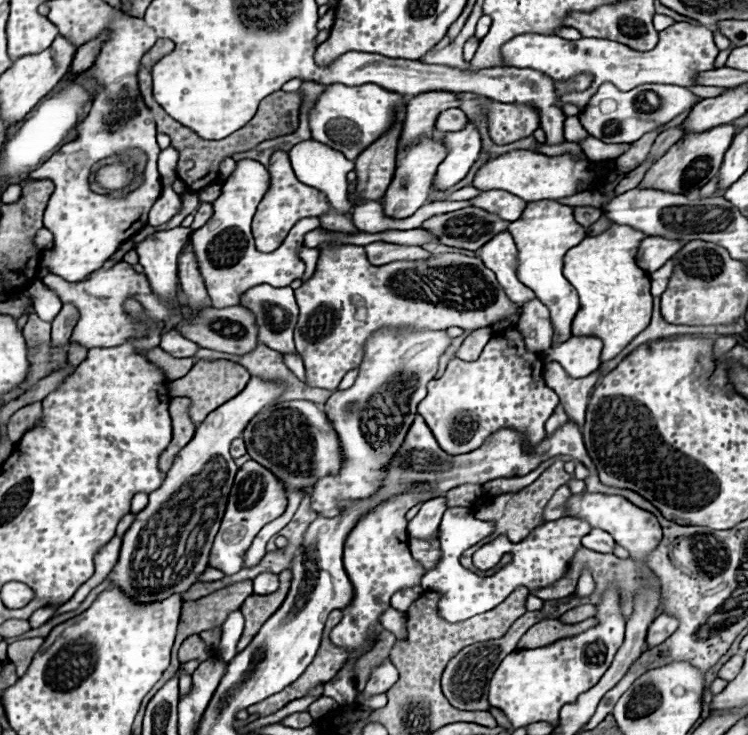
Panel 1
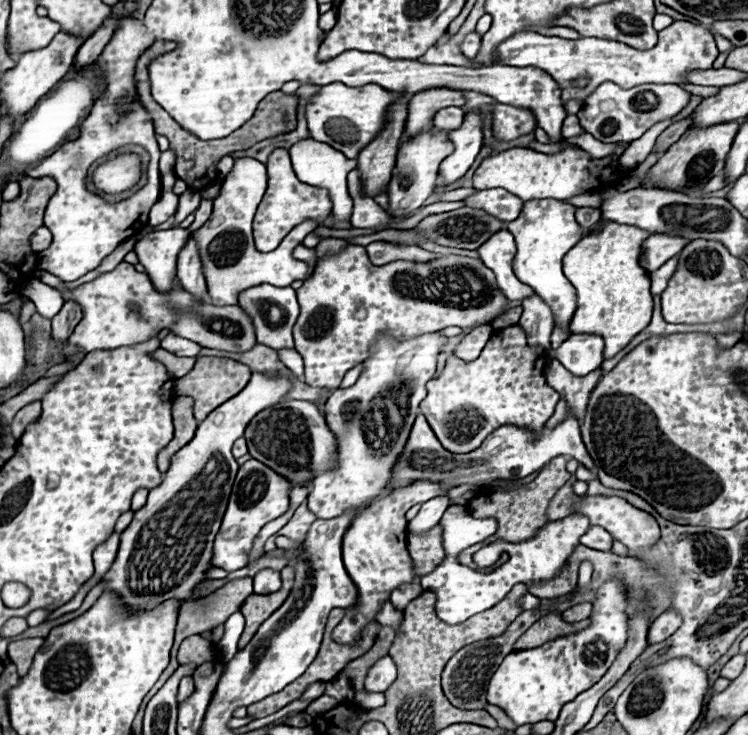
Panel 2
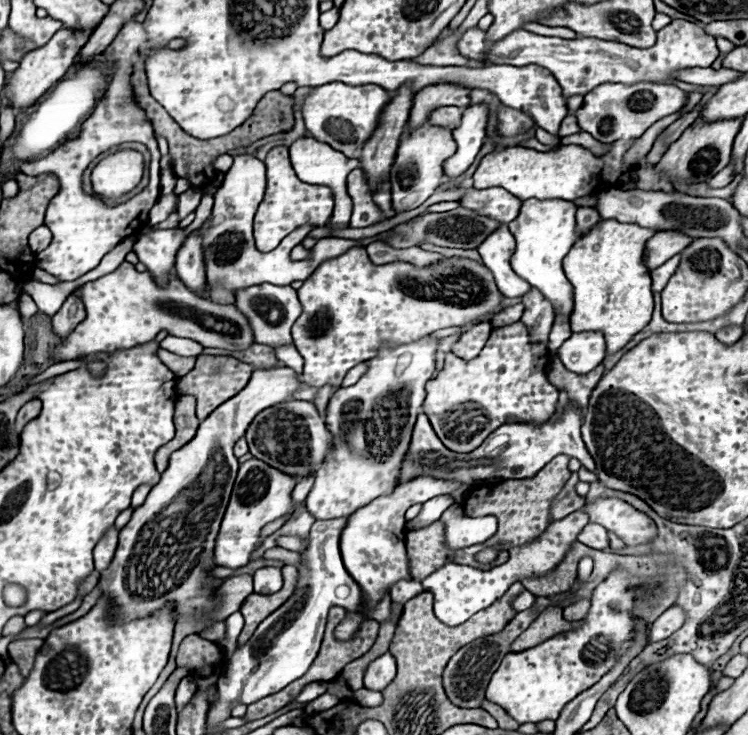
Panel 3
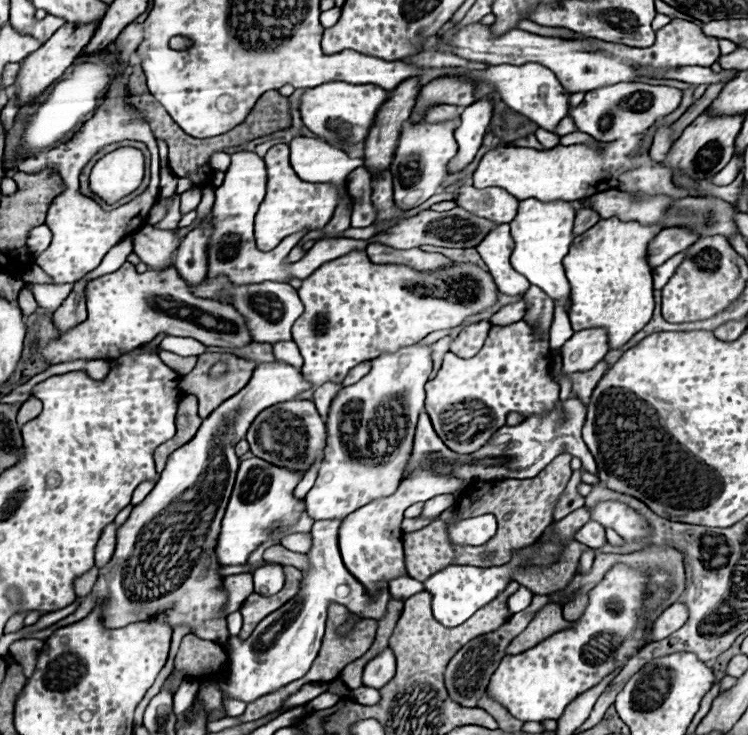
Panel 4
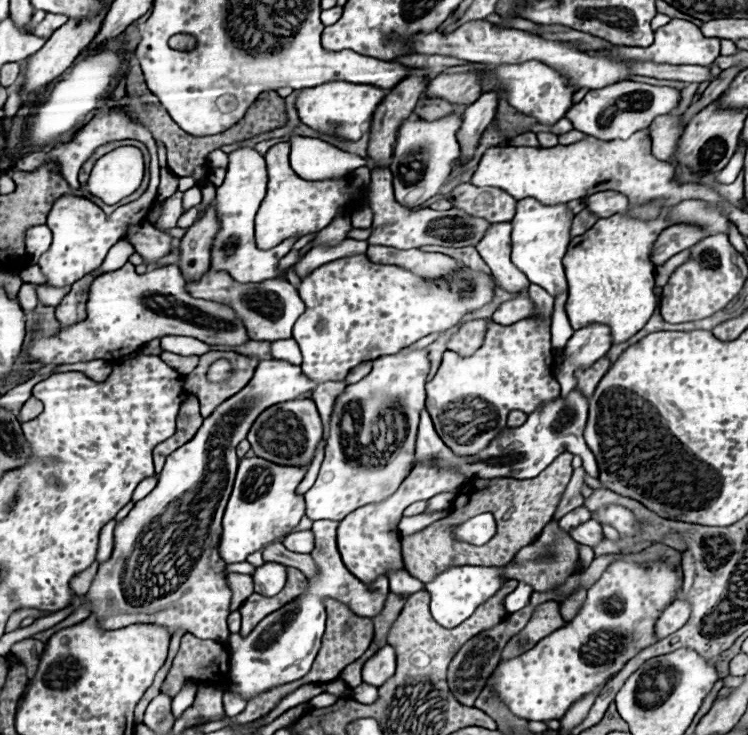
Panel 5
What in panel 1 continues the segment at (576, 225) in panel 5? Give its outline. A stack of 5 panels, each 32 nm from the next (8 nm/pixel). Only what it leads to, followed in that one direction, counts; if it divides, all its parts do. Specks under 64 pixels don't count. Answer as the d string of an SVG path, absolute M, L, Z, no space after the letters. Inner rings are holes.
M578 206L574 214L576 214L578 224L582 224L584 228L590 228L602 216L602 210L600 208L590 208L590 206Z

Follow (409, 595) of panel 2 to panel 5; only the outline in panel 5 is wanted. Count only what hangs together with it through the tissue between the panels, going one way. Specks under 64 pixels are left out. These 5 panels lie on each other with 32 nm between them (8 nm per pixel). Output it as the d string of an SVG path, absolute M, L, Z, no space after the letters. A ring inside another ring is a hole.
M402 568L400 572L398 570L390 572L388 578L390 578L390 590L396 594L414 594L424 590L424 584L418 578L414 578L406 568Z

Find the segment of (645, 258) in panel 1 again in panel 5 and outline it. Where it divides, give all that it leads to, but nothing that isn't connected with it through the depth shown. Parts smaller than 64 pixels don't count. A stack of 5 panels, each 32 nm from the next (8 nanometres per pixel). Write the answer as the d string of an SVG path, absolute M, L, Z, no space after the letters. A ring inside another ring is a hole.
M696 224L670 226L660 234L660 240L656 240L656 244L652 248L652 262L656 266L660 266L670 256L674 256L686 248L692 248L694 244L698 244L706 236L708 234L704 232L704 228L698 228Z

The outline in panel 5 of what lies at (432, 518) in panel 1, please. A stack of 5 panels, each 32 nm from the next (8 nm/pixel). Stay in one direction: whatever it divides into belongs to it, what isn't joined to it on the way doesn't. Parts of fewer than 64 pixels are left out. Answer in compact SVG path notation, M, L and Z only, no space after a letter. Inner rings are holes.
M444 492L444 494L434 496L432 500L428 500L428 508L426 508L426 512L434 512L434 510L446 510L446 508L450 508L450 506L452 506L454 496L456 496L456 494L452 494L452 492Z

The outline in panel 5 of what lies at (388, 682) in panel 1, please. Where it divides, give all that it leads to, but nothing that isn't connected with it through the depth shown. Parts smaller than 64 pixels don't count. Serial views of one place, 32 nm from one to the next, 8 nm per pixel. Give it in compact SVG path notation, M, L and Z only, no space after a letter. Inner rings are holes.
M386 644L384 648L380 648L380 652L376 652L372 658L366 660L362 668L362 678L372 686L380 686L394 674L394 668L396 668L396 654L394 648Z

